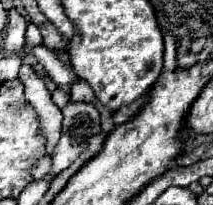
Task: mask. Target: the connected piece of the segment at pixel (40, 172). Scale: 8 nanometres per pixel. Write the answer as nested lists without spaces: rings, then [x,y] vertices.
[[[45,155],[39,162],[37,162],[31,169],[31,174],[34,179],[42,179],[46,177],[51,169],[52,159]]]

